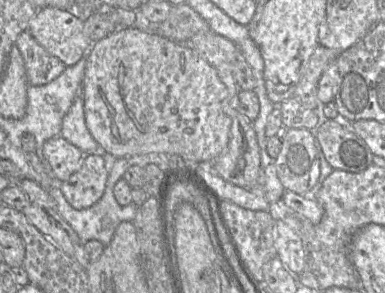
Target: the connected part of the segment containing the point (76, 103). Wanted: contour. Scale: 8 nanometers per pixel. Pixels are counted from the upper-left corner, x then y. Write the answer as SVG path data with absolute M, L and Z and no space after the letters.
M83 94L76 97L64 116L60 135L85 154L89 151L99 151L99 144L86 126Z

